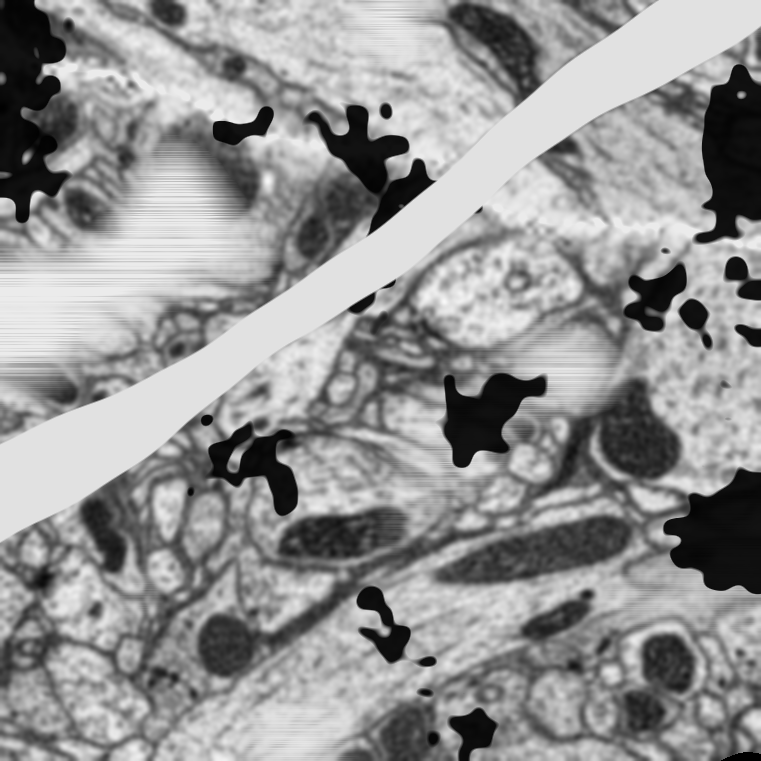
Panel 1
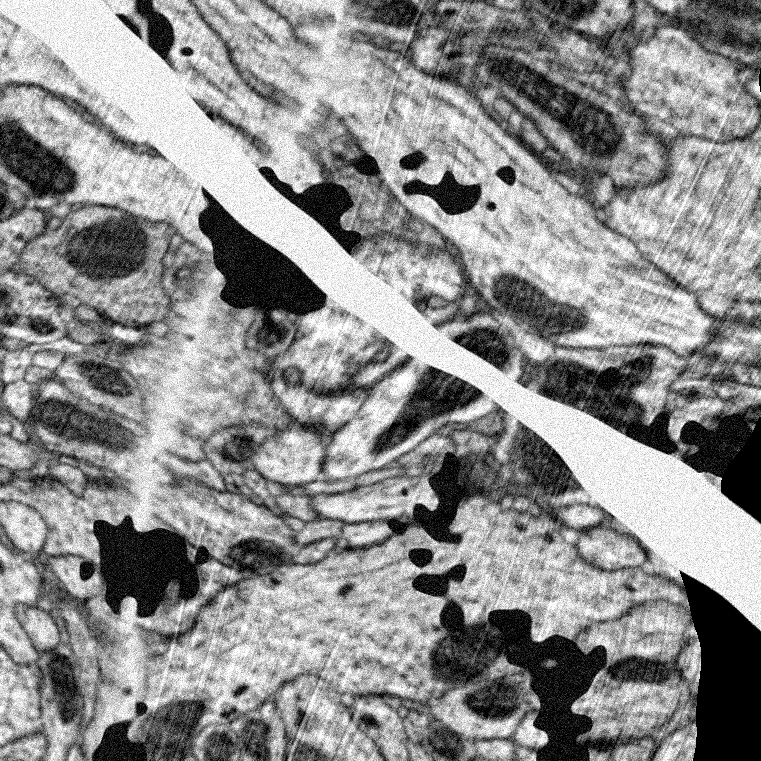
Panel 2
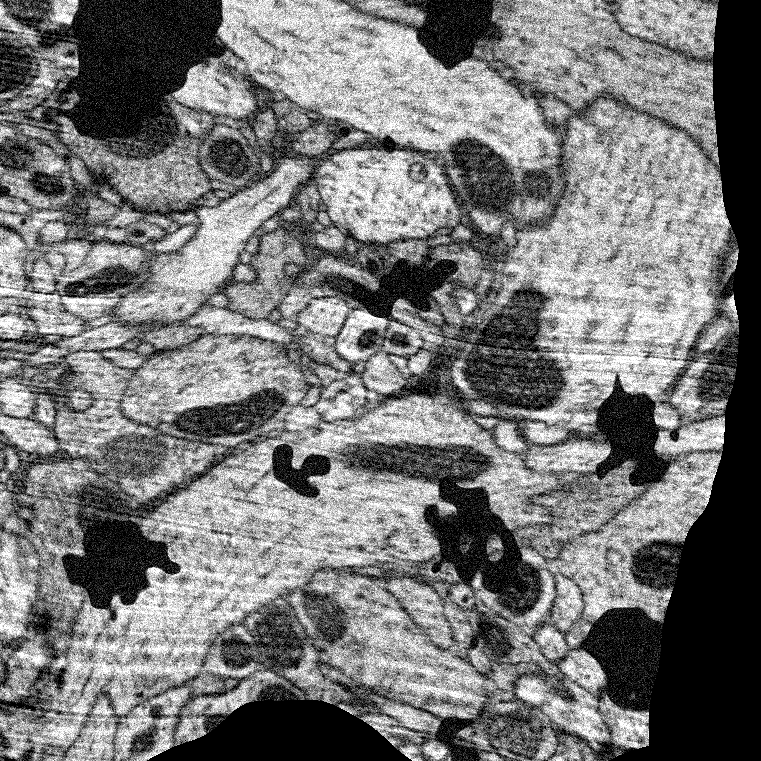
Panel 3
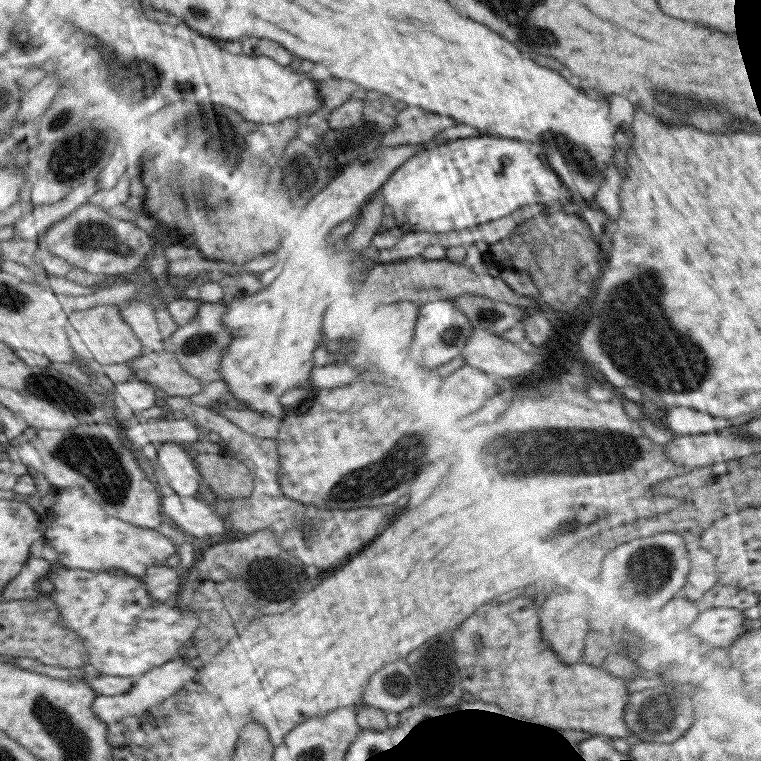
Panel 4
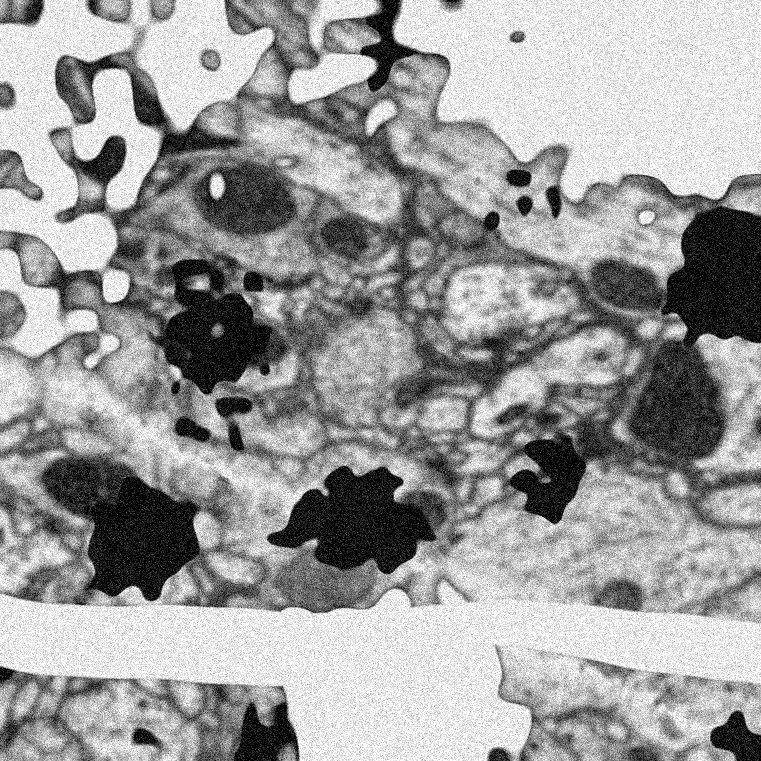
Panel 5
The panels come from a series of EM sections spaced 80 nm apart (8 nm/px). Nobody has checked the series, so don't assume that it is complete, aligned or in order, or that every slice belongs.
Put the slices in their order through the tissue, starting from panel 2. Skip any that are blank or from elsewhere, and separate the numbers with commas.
2, 5, 3, 4, 1

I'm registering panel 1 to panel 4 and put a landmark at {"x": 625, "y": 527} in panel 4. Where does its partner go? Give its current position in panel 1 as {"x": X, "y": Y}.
{"x": 628, "y": 611}

